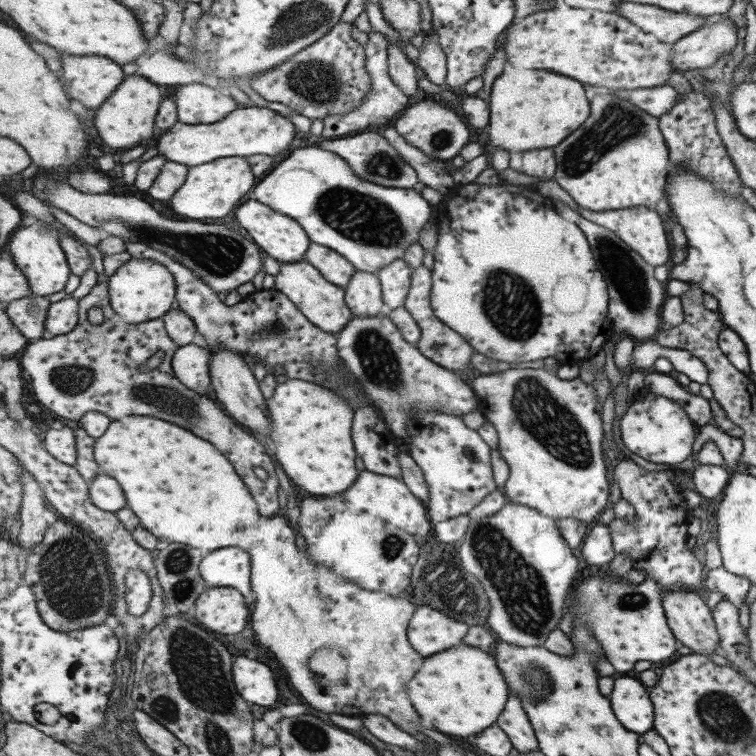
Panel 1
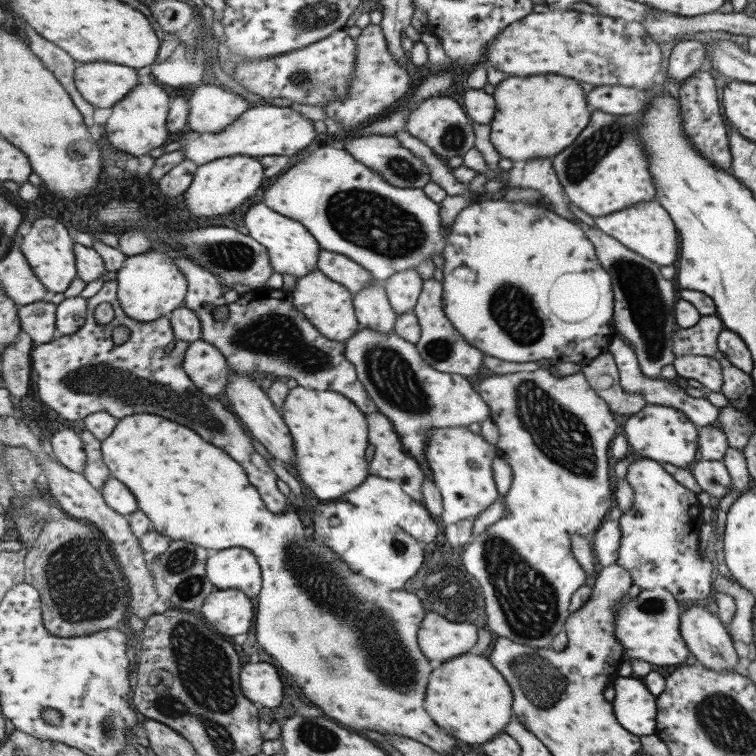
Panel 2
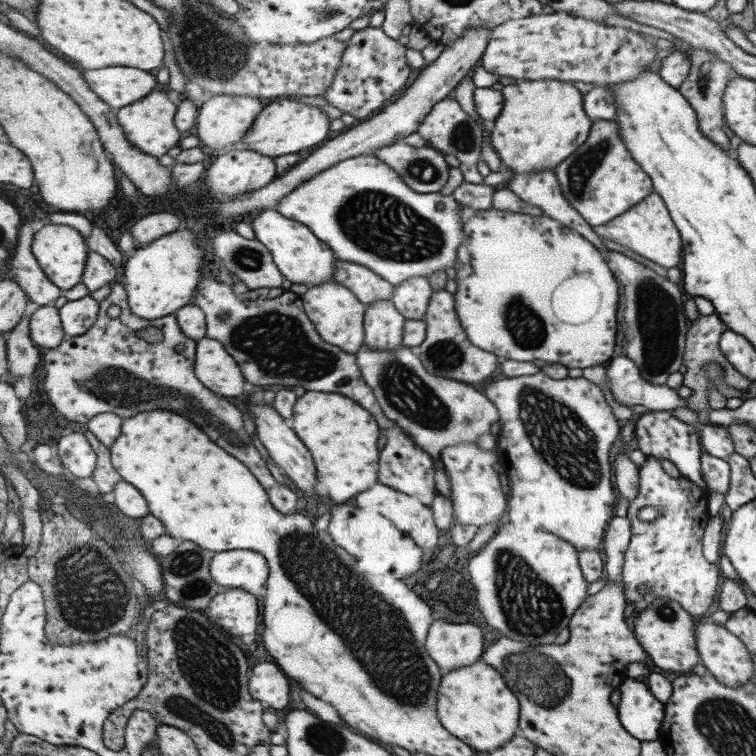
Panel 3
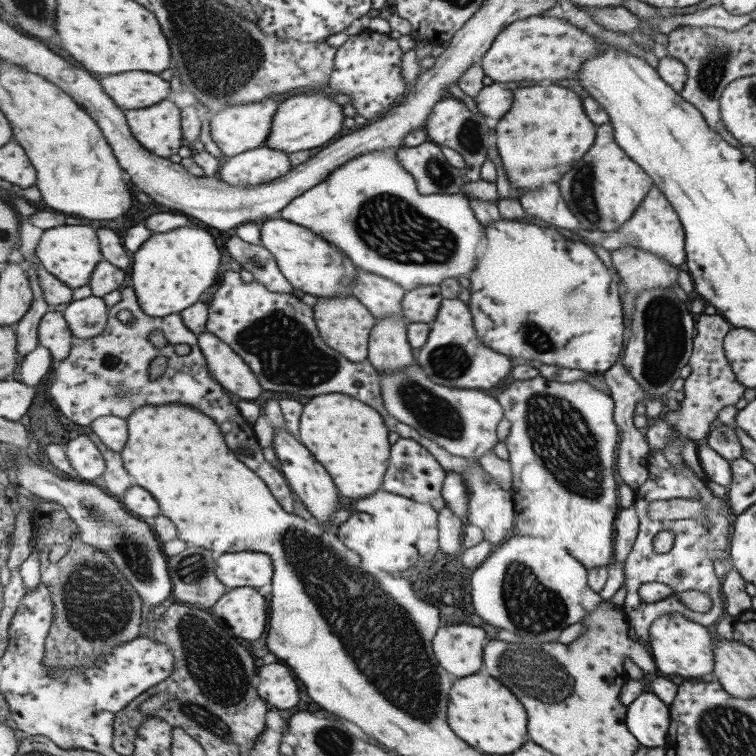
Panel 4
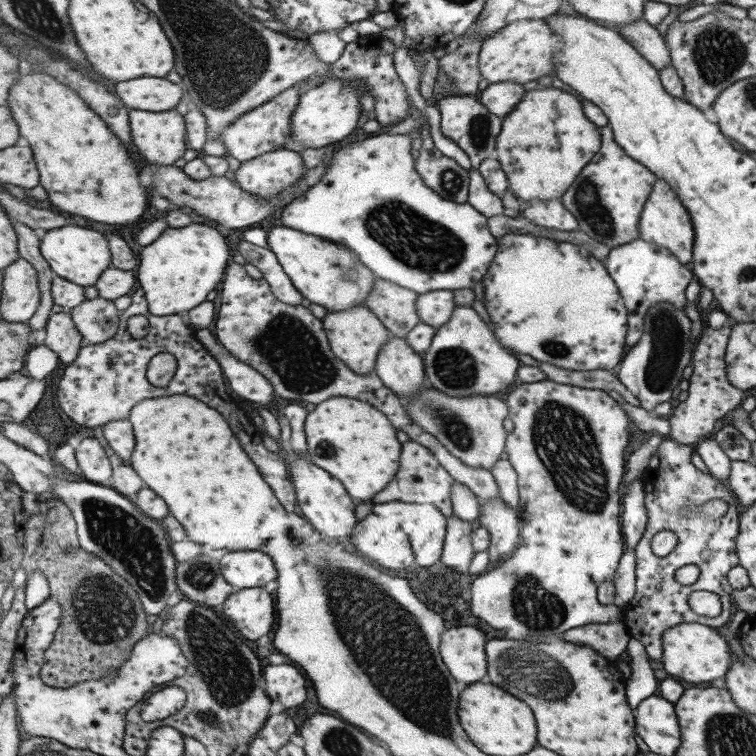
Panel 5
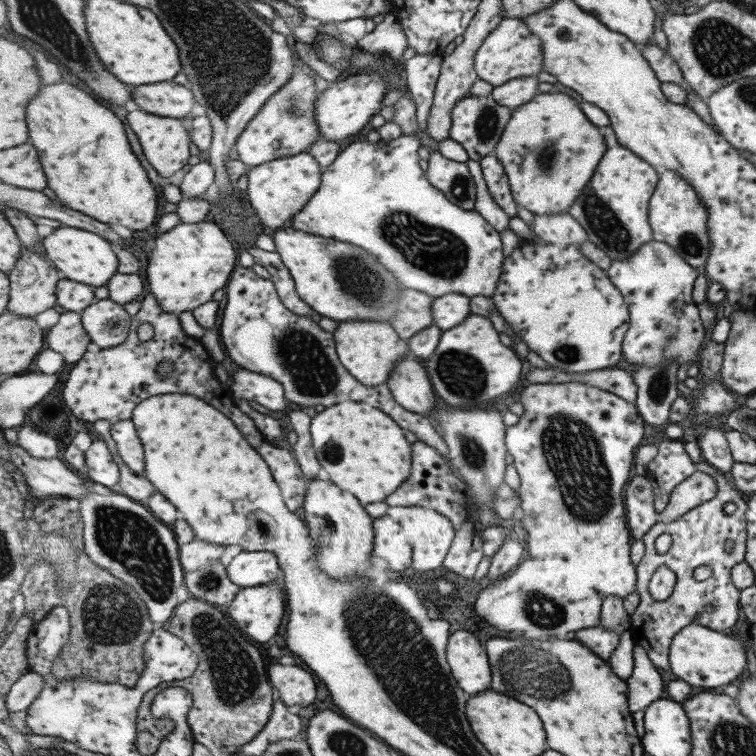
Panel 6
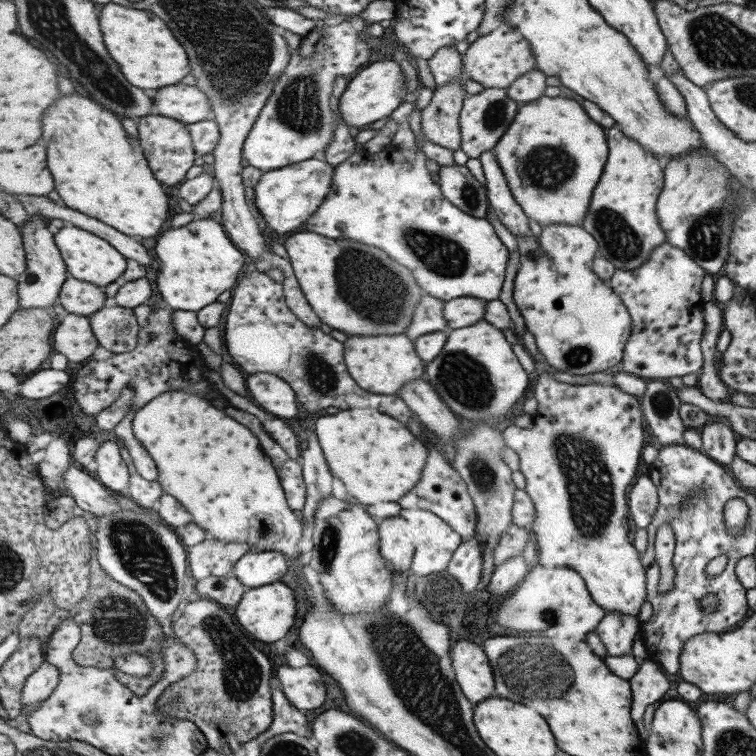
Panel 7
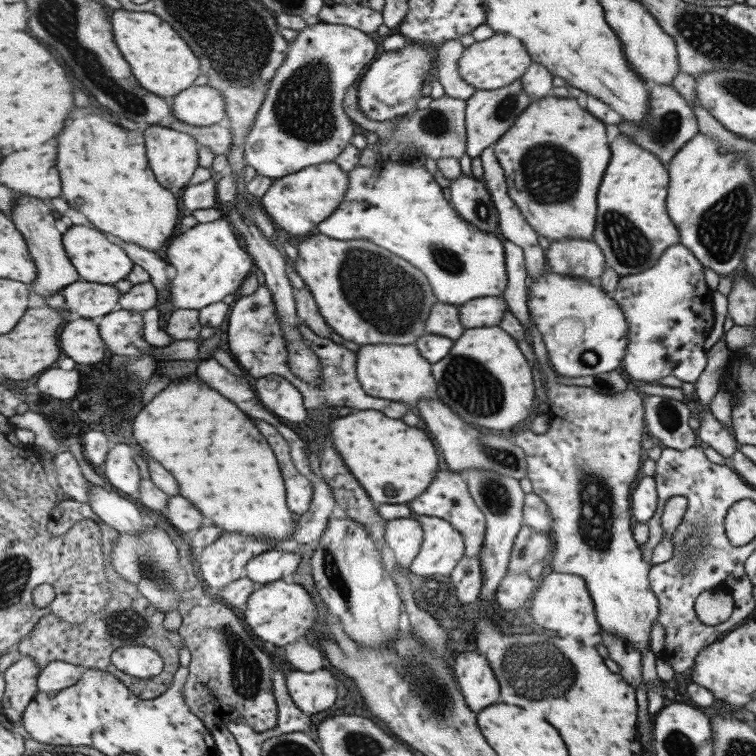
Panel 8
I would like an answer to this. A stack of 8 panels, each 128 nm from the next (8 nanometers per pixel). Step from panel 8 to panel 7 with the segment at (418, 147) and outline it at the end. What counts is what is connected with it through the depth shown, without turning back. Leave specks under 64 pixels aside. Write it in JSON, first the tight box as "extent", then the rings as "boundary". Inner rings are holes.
{"extent":[421,81,468,152],"boundary":[[[449,81],[449,84],[445,84],[445,86],[437,86],[432,101],[422,110],[421,116],[421,129],[429,141],[453,152],[462,149],[461,115],[468,97],[465,86],[455,84],[455,81]]]}

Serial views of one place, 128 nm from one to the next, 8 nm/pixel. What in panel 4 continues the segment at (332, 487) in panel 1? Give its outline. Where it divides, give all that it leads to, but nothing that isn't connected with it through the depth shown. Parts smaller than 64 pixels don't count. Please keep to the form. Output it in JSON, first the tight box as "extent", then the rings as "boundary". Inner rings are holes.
{"extent":[301,394,391,499],"boundary":[[[325,394],[313,398],[301,418],[301,438],[331,472],[341,496],[362,499],[382,488],[390,467],[391,442],[383,416],[353,396]]]}

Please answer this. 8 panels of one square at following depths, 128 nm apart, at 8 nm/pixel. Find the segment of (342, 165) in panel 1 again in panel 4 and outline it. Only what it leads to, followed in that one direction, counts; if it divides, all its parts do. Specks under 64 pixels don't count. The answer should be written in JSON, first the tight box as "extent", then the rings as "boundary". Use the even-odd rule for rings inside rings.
{"extent":[280,149,486,291],"boundary":[[[383,149],[369,154],[363,154],[355,159],[347,162],[347,164],[337,167],[328,177],[327,180],[321,182],[317,186],[304,192],[301,196],[294,198],[281,212],[280,216],[283,220],[289,220],[294,224],[299,224],[304,228],[309,228],[312,232],[322,236],[325,240],[330,241],[331,244],[338,246],[344,250],[349,258],[355,263],[360,270],[369,271],[379,276],[384,276],[389,280],[394,280],[399,286],[406,288],[407,291],[414,288],[429,285],[440,285],[445,279],[457,278],[457,276],[467,277],[477,264],[479,252],[486,244],[485,228],[481,222],[477,220],[476,212],[473,212],[470,199],[467,198],[466,193],[457,194],[423,194],[419,192],[418,181],[415,177],[403,166],[399,161],[399,149]]]}

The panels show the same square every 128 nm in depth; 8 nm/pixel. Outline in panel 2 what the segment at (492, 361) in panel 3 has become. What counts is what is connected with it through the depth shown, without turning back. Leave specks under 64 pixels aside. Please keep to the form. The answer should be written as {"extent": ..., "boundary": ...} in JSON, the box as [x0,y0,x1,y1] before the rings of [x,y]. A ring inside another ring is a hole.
{"extent":[414,279,484,376],"boundary":[[[424,279],[424,285],[414,313],[422,326],[422,337],[417,344],[418,351],[433,368],[441,372],[467,376],[475,376],[483,368],[484,352],[475,348],[447,318],[443,308],[443,283],[435,279]]]}

